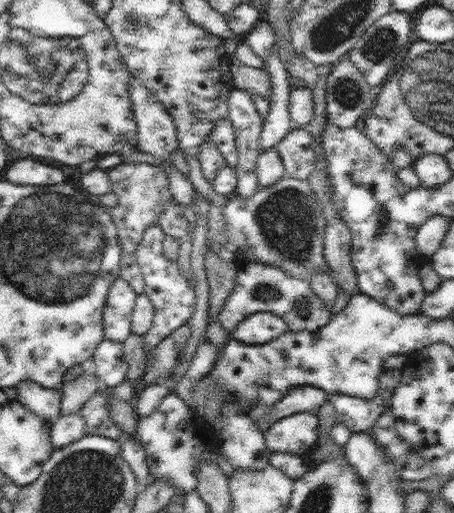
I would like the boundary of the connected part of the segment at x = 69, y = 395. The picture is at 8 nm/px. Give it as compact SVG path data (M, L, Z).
M83 373L75 380L65 382L62 388L60 415L70 415L80 412L86 401L101 388L102 382L95 373Z

